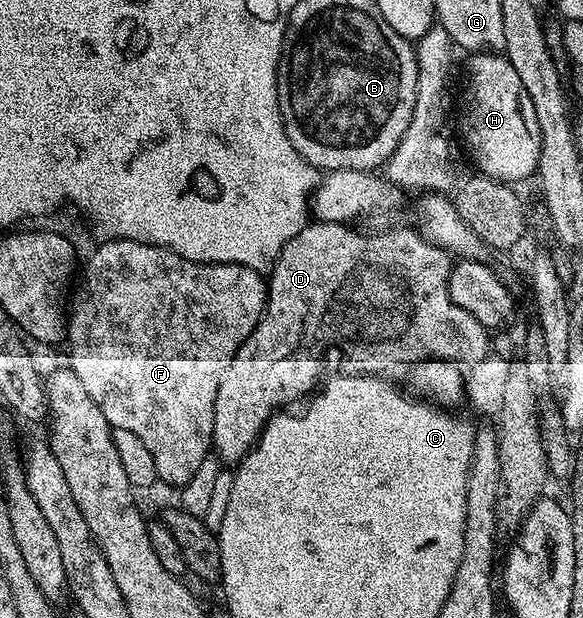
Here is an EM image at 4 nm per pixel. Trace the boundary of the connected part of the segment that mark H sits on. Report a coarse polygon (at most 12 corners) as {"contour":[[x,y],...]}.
{"contour":[[505,55],[469,57],[462,136],[481,175],[535,175],[540,122]]}

